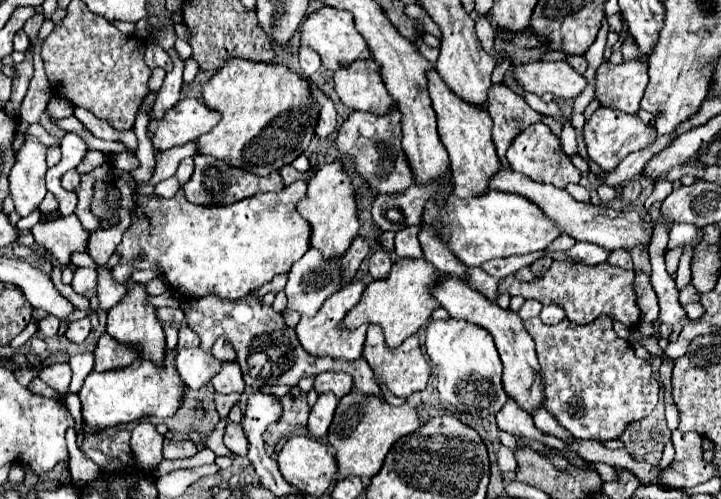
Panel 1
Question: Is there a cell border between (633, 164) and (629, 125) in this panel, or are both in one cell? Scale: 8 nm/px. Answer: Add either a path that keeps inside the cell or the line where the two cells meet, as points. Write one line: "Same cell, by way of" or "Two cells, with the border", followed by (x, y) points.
Two cells, with the border (603, 171), (612, 171), (612, 169), (617, 168), (617, 166), (627, 156), (629, 156), (629, 154), (634, 154), (639, 150), (651, 147), (658, 137)

